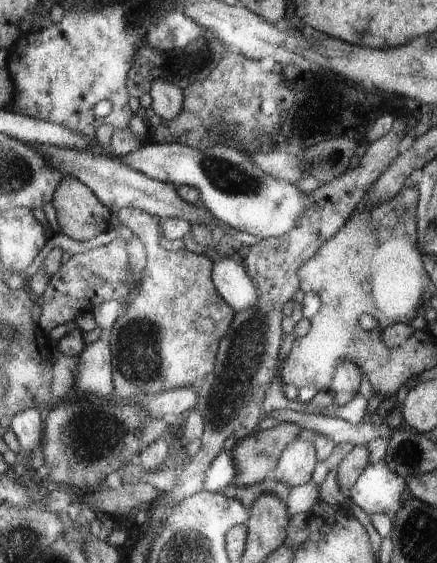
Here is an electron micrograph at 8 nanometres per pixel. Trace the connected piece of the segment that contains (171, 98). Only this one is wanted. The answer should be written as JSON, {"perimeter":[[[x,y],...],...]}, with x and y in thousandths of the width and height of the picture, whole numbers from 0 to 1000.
{"perimeter":[[[350,142],[339,165],[346,172],[346,194],[368,213],[396,211],[414,194],[419,162],[382,142]]]}

